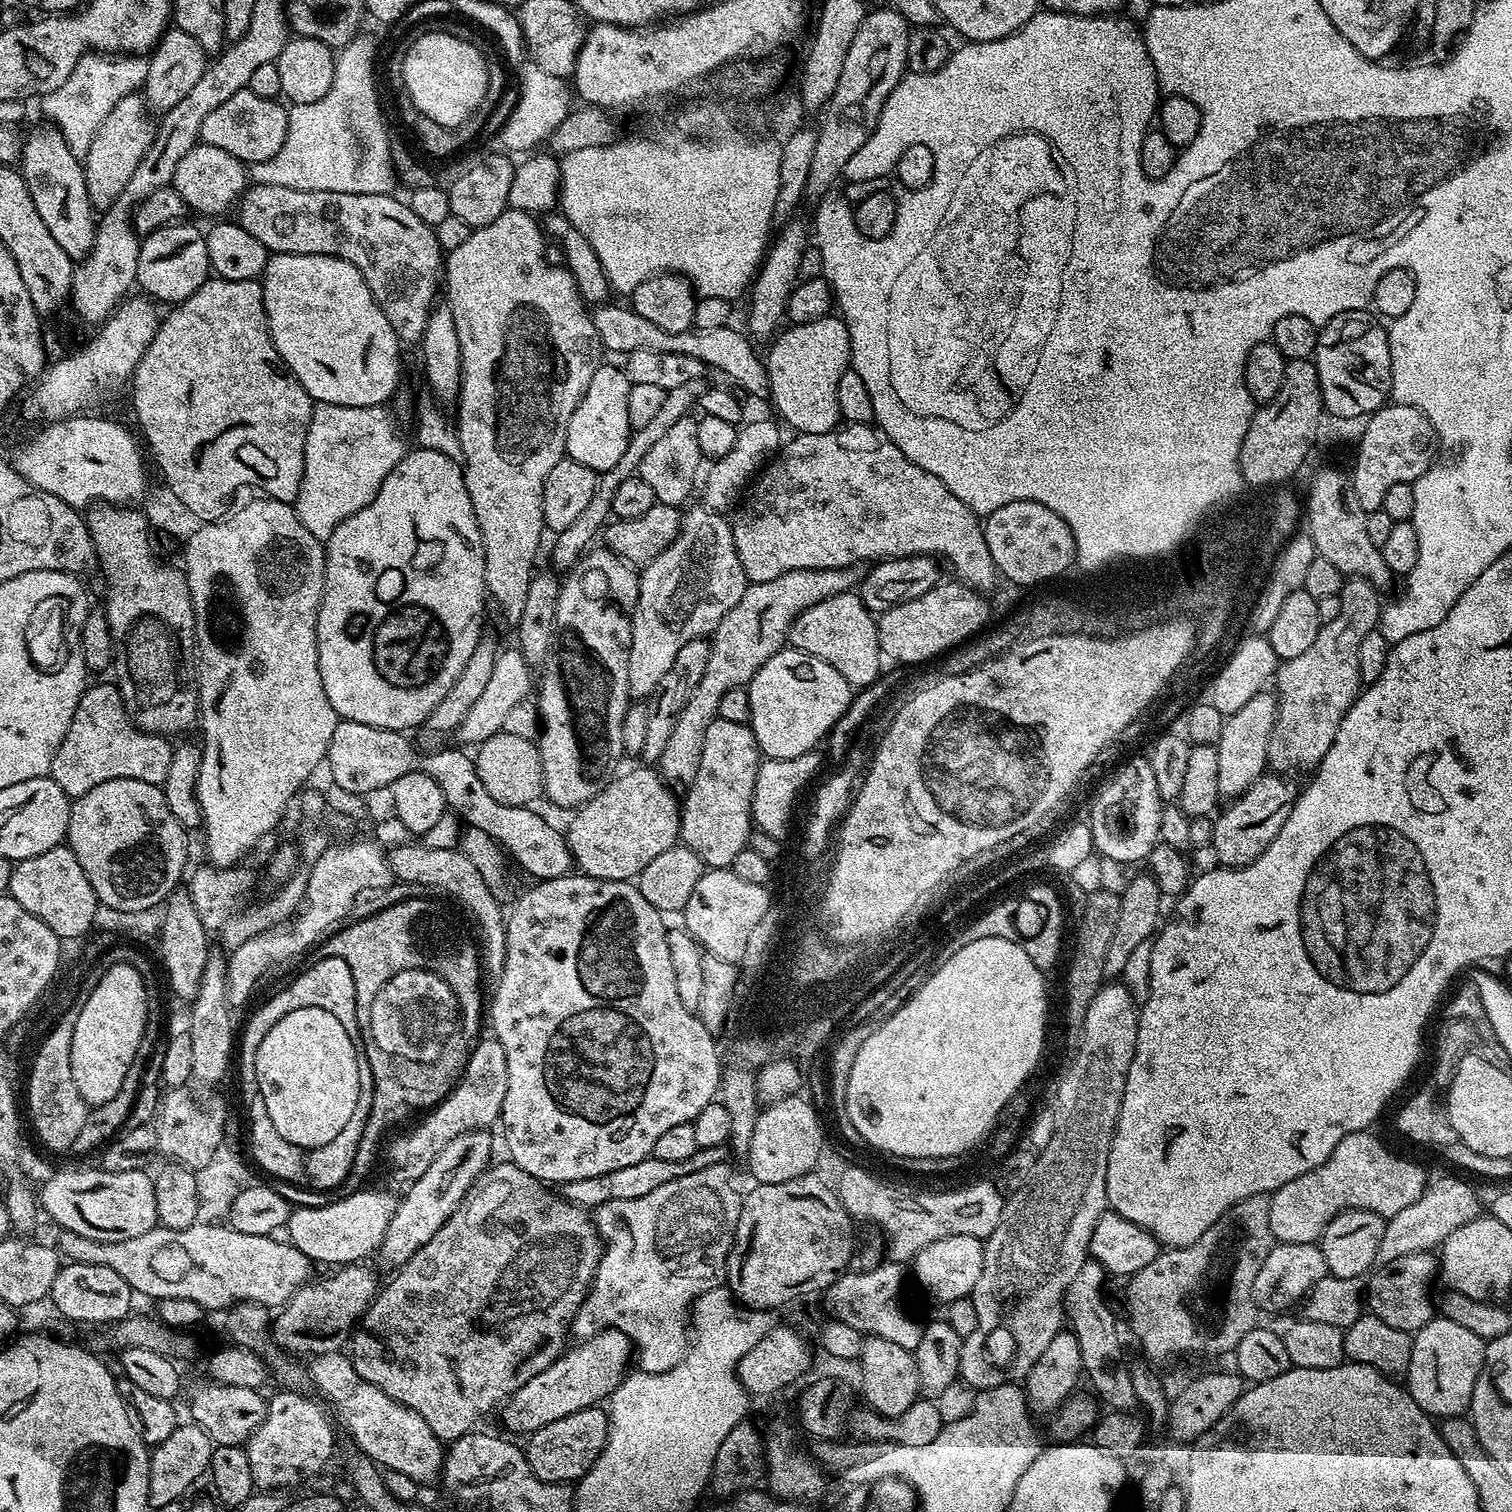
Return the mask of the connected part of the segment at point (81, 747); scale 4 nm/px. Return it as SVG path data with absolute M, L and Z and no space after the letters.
M115 683L95 684L84 689L78 710L70 718L66 738L62 738L54 754L52 780L70 798L86 794L94 786L114 778L138 778L138 782L163 785L170 771L173 745L165 737L144 732L132 723Z

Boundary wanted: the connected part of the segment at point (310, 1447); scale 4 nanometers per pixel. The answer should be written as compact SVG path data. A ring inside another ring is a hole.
M280 1390L277 1393L268 1400L266 1418L246 1445L250 1474L254 1474L256 1488L260 1490L289 1490L295 1484L318 1475L327 1466L332 1447L336 1444L333 1417L319 1399L311 1400L304 1392Z

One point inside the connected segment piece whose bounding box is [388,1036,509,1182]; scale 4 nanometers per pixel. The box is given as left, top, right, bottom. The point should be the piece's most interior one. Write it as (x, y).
(475, 1102)

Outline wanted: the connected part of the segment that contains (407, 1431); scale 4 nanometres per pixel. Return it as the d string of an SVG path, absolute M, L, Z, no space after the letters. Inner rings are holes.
M337 1350L313 1356L307 1370L311 1385L316 1386L321 1392L319 1395L331 1405L334 1412L336 1407L335 1415L338 1420L340 1415L345 1430L352 1435L353 1442L360 1447L357 1449L363 1455L369 1456L381 1469L414 1478L417 1486L432 1484L435 1480L437 1483L441 1479L445 1445L417 1412L382 1394L378 1386L366 1382L366 1378L354 1370L351 1355Z

